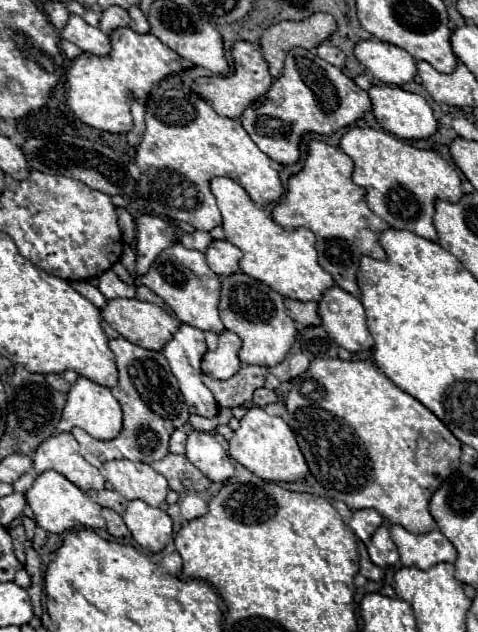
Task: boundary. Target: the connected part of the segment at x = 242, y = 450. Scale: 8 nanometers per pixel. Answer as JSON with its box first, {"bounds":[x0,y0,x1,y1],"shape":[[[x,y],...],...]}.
{"bounds":[228,406,308,482],"shape":[[[250,406],[246,410],[246,416],[240,420],[240,428],[228,440],[228,454],[262,480],[296,482],[308,474],[306,460],[290,426],[278,416],[268,416],[260,406]]]}

